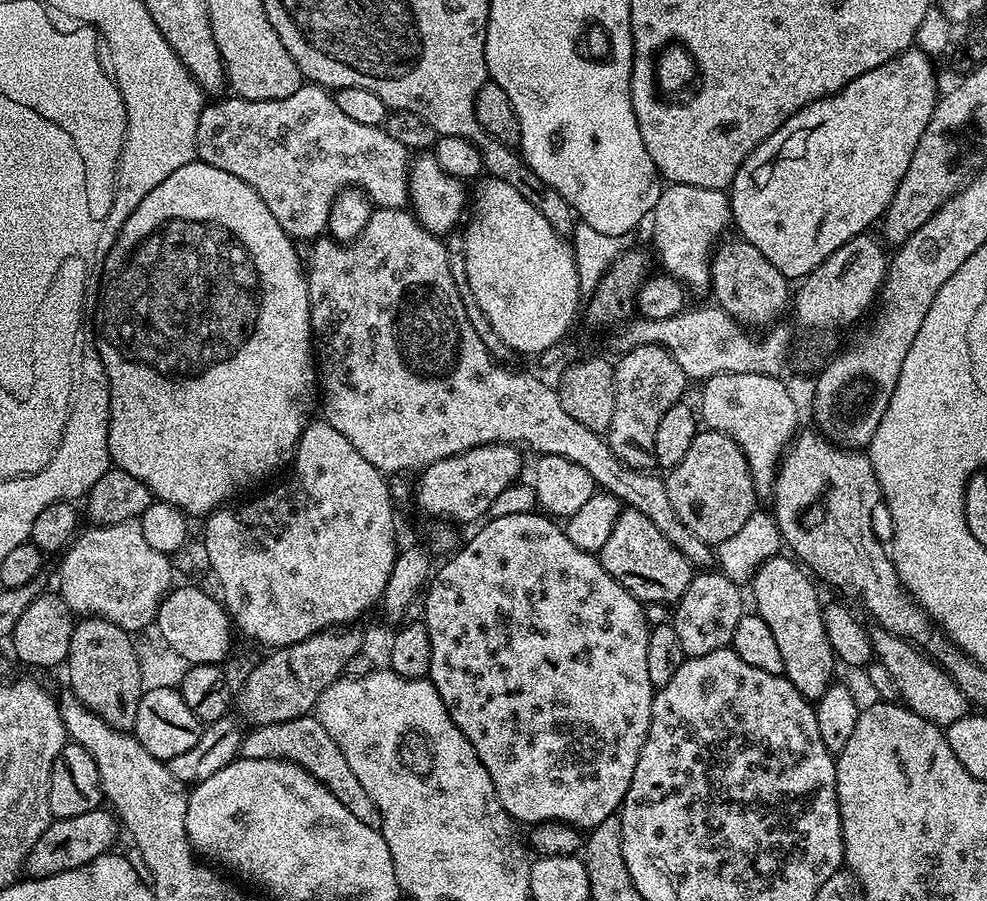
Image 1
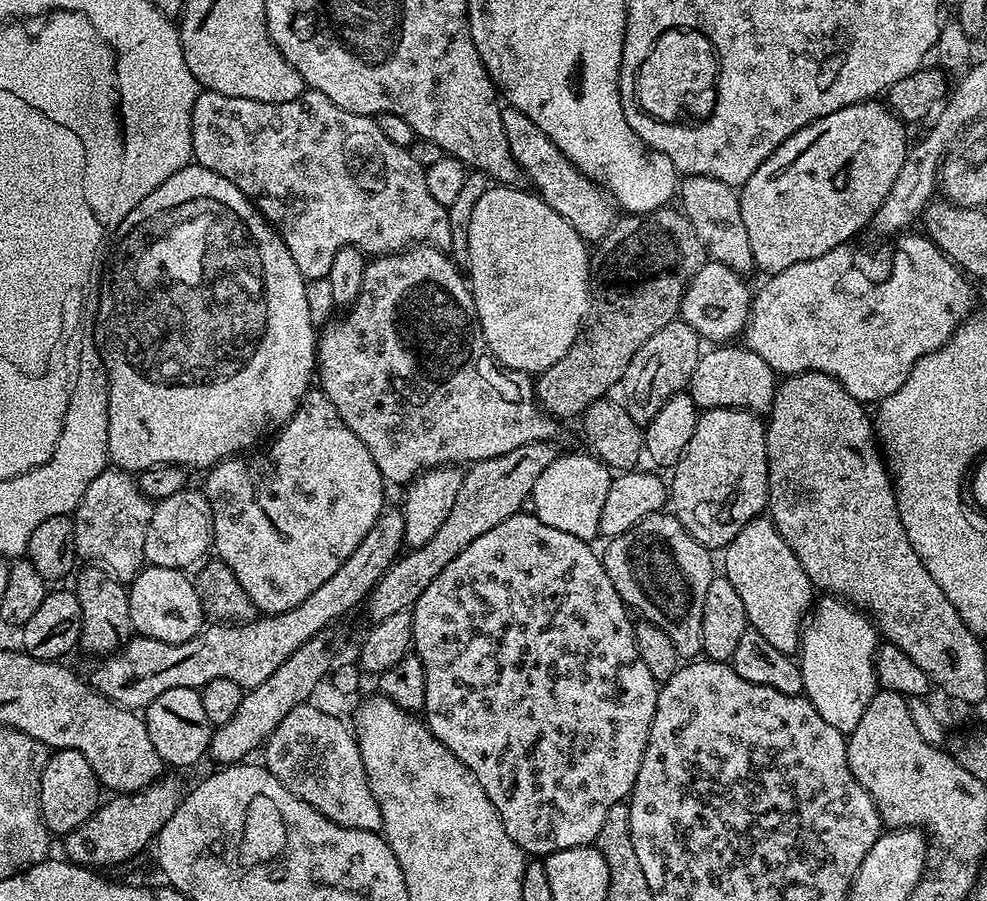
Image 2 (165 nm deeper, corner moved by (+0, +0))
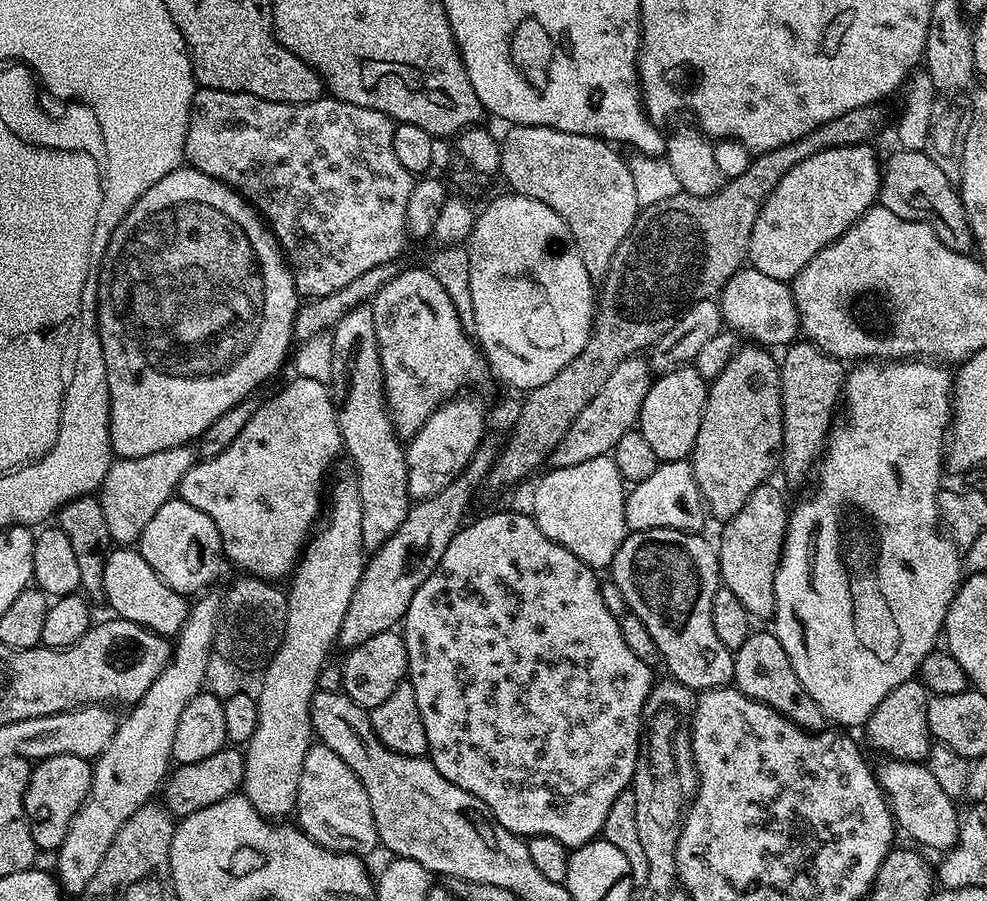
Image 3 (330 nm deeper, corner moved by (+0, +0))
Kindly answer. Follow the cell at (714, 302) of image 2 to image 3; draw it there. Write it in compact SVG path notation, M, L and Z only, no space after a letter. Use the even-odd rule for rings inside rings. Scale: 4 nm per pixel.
M751 266L739 268L724 283L718 293L718 303L721 321L745 341L776 350L779 344L791 345L800 332L800 315L791 287L785 281L770 278Z

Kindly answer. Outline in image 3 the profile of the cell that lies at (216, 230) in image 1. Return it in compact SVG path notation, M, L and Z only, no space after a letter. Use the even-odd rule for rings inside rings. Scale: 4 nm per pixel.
M191 166L175 168L170 174L166 174L166 178L154 182L154 186L150 186L150 190L146 190L146 194L138 198L136 205L124 215L122 222L114 230L100 269L100 298L96 318L110 390L110 438L113 453L125 460L133 460L158 450L192 444L197 438L203 437L216 419L236 403L251 397L259 384L266 383L283 366L287 356L289 359L290 349L294 344L292 327L297 307L298 293L292 269L280 245L276 243L276 237L266 227L256 209L239 192Z

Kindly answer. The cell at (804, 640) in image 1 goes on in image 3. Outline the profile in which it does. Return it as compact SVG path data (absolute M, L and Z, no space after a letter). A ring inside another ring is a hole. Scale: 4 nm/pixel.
M765 482L758 486L758 490L754 490L754 494L750 494L746 506L742 506L742 510L738 510L738 514L734 514L723 525L724 533L718 543L720 579L723 587L736 595L742 606L746 606L749 617L768 618L774 610L774 578L784 549L789 511L789 501L784 501L783 494L772 482Z

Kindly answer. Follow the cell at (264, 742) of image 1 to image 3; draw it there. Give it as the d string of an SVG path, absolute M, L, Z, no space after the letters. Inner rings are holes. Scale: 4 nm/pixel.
M309 747L300 775L294 816L300 831L329 852L355 854L364 858L367 852L378 848L376 823L368 795L352 769L347 768L329 748Z

